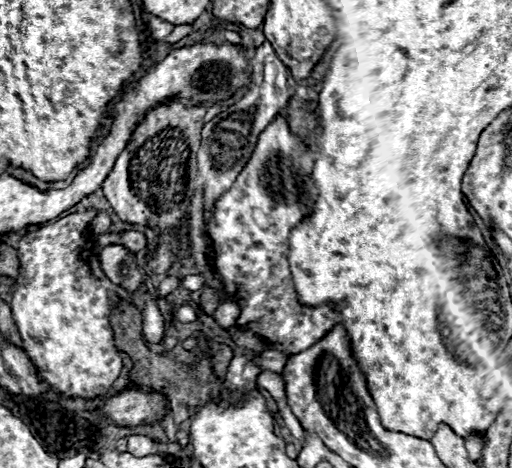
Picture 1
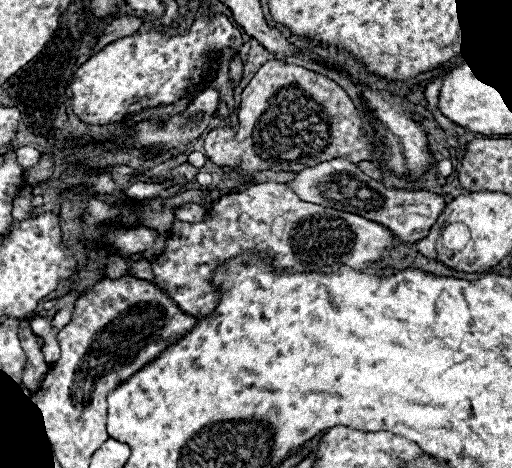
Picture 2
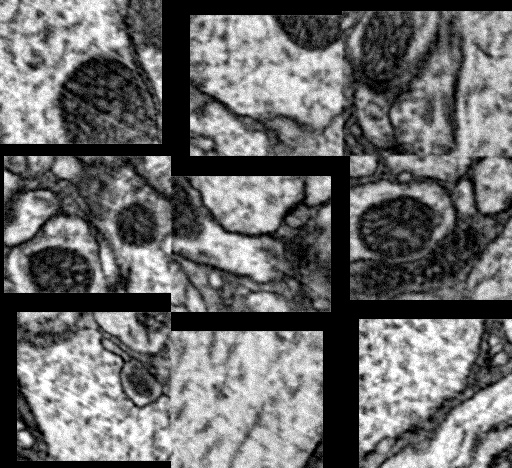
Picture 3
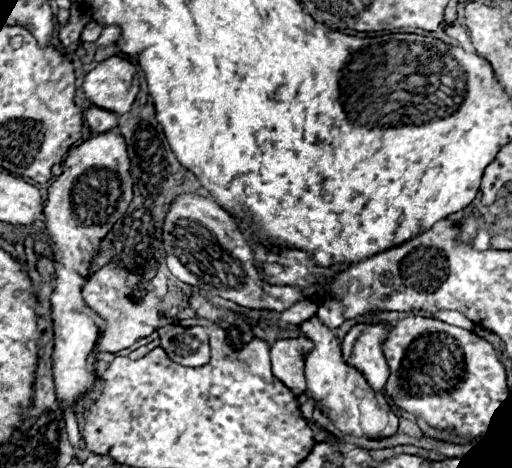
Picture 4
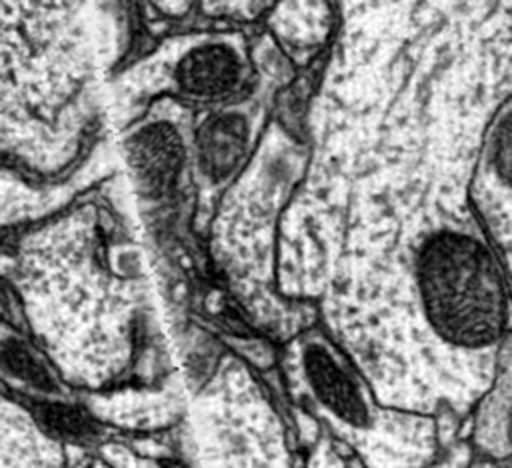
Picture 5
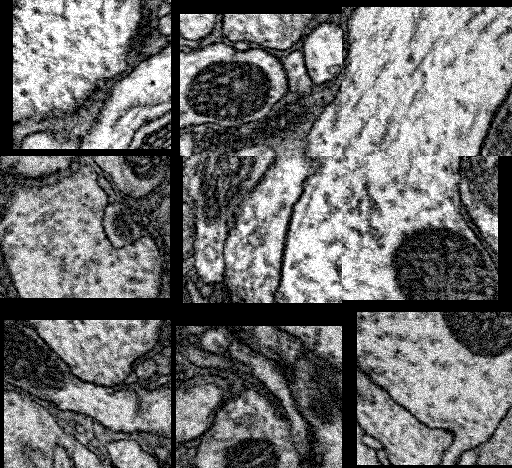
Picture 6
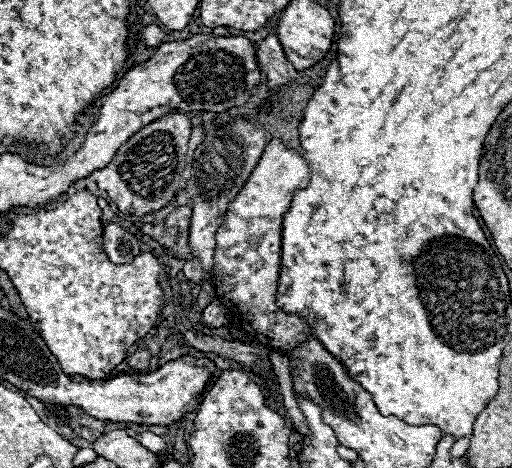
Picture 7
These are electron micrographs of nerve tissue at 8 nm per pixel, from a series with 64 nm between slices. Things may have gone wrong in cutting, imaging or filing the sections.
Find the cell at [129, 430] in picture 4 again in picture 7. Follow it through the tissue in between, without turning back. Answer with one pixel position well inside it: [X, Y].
[89, 312]

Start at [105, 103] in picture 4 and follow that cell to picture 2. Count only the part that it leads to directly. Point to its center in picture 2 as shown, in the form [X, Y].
[495, 222]

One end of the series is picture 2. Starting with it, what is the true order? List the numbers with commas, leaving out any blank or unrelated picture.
2, 1, 5, 7, 6, 3, 4

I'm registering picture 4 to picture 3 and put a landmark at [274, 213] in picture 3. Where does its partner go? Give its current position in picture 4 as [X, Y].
[294, 424]

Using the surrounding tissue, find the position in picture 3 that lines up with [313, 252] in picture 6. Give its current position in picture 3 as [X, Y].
[488, 113]

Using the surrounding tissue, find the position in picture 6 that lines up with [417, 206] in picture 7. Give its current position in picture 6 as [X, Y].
[402, 200]

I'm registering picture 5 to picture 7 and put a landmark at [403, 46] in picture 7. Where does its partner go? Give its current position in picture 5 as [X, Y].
[402, 38]

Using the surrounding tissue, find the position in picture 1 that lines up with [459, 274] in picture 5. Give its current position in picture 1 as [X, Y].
[456, 273]

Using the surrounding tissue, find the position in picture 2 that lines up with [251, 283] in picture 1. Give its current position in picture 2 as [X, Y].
[215, 225]

